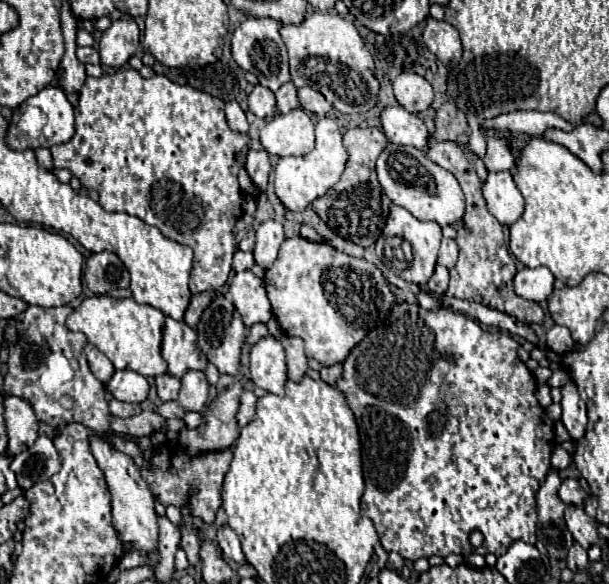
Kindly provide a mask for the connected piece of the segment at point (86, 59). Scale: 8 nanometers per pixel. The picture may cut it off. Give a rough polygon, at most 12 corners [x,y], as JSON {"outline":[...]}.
{"outline":[[78,47],[82,63],[100,65],[98,51],[94,47]]}

